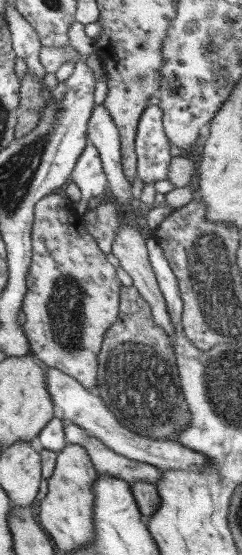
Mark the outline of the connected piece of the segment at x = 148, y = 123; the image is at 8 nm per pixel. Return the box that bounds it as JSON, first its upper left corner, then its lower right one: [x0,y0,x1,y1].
[136,105,170,184]

